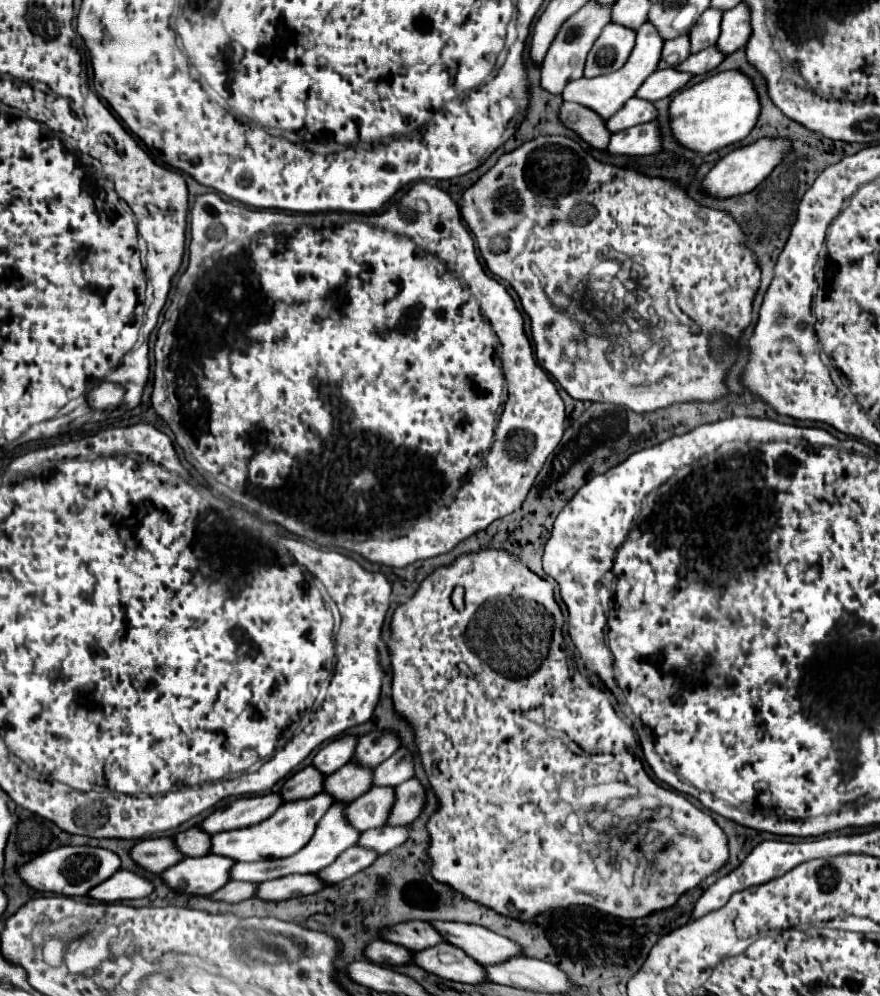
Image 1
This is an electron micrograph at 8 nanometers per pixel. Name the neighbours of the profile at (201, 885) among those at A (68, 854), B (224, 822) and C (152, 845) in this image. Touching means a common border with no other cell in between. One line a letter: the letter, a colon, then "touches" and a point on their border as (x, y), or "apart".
A: apart
B: apart
C: touches (170, 865)

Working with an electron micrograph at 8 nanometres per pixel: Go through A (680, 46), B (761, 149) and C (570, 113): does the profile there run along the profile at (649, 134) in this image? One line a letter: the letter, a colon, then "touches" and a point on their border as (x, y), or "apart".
A: apart
B: apart
C: touches (608, 142)

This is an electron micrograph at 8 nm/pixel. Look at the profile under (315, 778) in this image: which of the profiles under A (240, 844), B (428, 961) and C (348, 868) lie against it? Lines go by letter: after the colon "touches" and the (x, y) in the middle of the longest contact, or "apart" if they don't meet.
A: touches (302, 799)
B: apart
C: apart

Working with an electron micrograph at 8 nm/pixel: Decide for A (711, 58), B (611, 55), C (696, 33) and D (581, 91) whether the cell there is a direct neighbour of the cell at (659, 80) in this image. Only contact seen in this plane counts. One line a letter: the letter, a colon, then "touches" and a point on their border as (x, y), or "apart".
A: touches (683, 71)
B: apart
C: apart
D: touches (644, 82)

